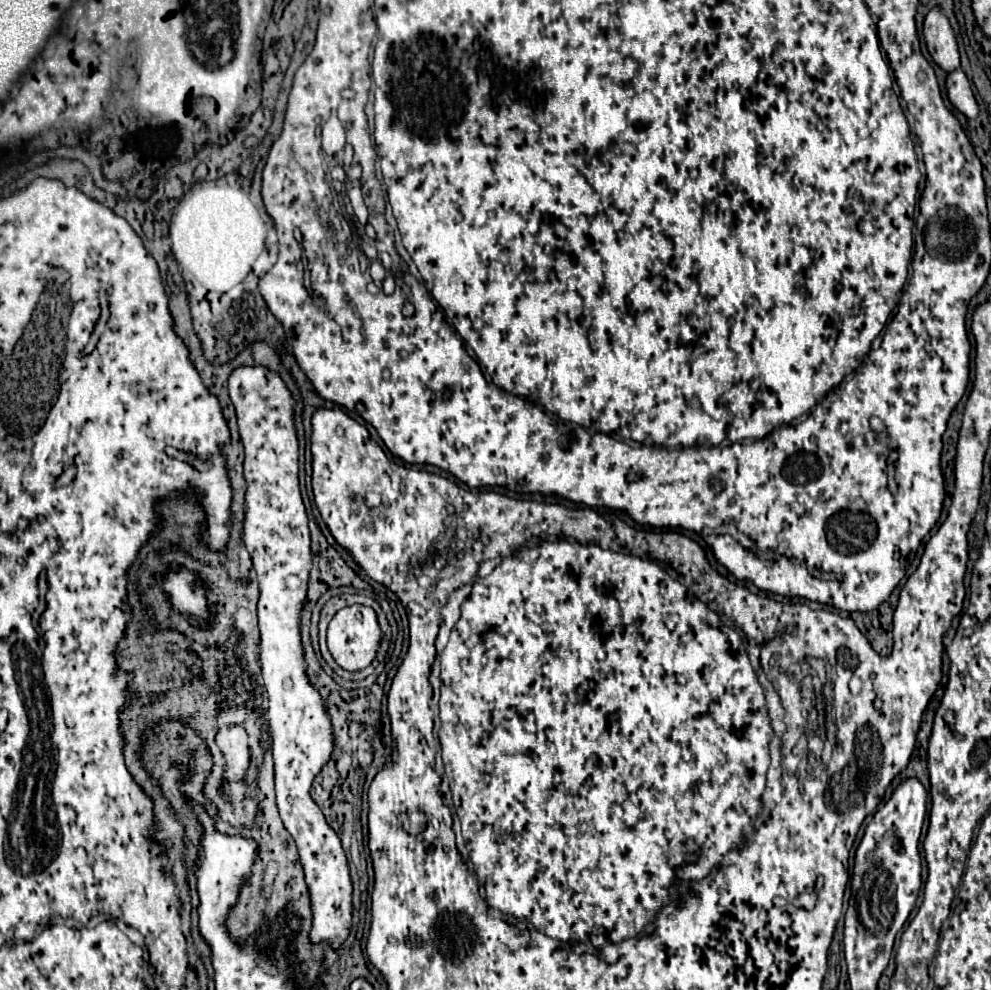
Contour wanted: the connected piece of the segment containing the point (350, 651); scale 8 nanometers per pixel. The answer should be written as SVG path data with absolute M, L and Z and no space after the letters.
M352 604L334 614L334 618L328 624L328 650L334 656L336 664L344 670L358 672L364 670L374 658L382 642L382 630L378 624L378 616L370 606Z

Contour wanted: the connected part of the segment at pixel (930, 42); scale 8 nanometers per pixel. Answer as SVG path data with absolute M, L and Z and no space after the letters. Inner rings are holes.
M932 8L924 20L924 40L932 60L946 72L960 68L960 56L956 38L948 18L940 12L940 8Z

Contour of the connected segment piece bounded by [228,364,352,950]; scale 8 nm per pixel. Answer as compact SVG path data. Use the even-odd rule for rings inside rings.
M262 364L240 366L228 378L228 394L236 408L238 428L244 442L244 476L248 480L246 492L246 522L244 522L244 546L248 548L258 582L260 582L260 602L258 602L258 628L260 628L260 664L262 678L266 686L269 708L266 718L270 722L272 734L272 756L276 770L276 804L280 818L286 830L296 840L300 854L304 854L304 876L310 890L310 908L312 908L312 944L328 944L332 950L340 950L352 928L352 880L342 850L338 834L330 828L324 814L310 798L308 790L312 780L330 760L334 750L334 726L330 722L330 712L318 692L318 688L308 680L308 664L302 648L300 634L300 612L308 594L308 574L312 568L312 550L310 550L310 530L304 502L298 488L298 436L294 426L294 396L288 390L286 382L278 372L268 370Z

